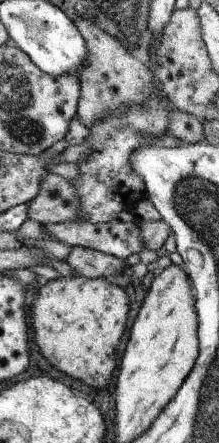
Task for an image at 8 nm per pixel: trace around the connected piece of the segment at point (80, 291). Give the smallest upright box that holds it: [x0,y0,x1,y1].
[31,277,129,388]

